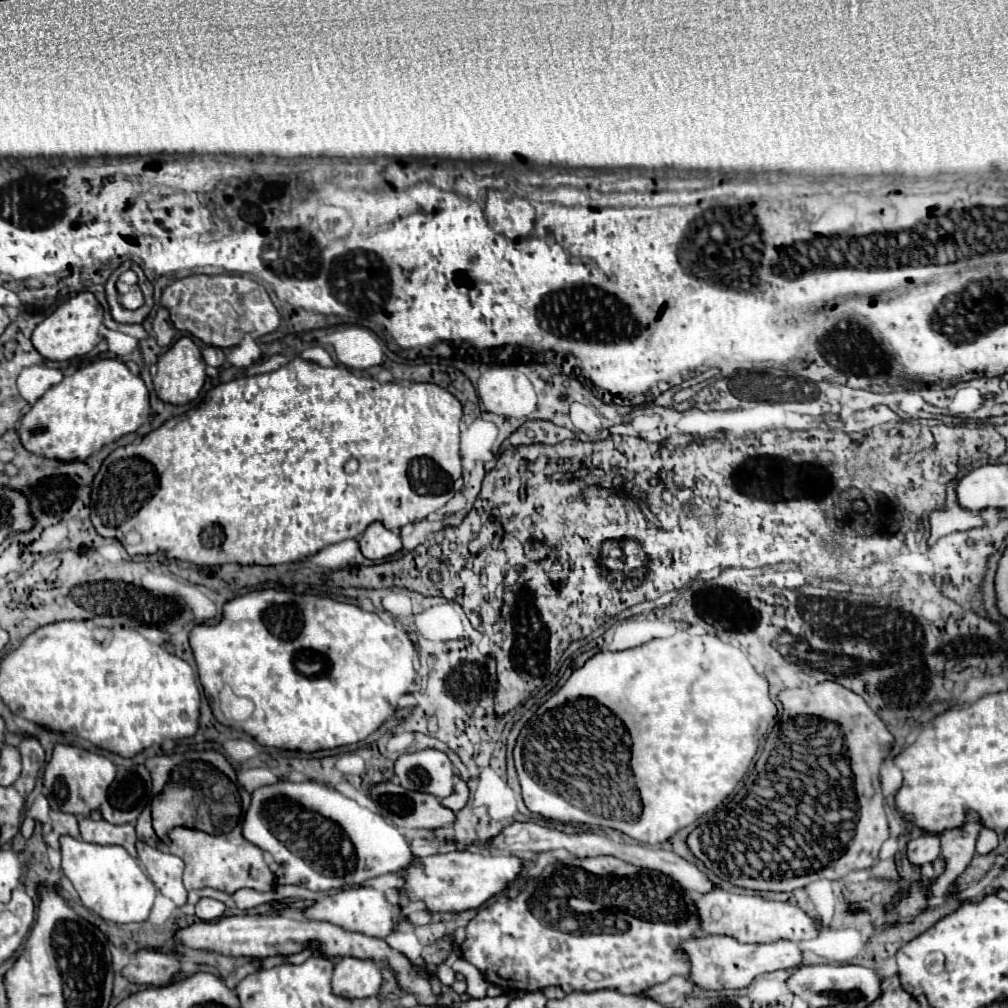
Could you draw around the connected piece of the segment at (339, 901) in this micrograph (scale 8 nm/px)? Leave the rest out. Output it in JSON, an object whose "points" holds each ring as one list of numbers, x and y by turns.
{"points":[[358,887,358,889,340,891,336,895,328,895,328,897,324,897,324,901,316,901,308,909,304,909,302,913,304,913,304,917,308,917,312,921,328,921,328,923,340,925,348,931,366,933,366,935,372,935,372,937,386,937,388,933,392,933,396,929,396,921,392,921,392,915,396,911,398,911,398,907,390,905,386,901,384,893,380,893,376,889]]}

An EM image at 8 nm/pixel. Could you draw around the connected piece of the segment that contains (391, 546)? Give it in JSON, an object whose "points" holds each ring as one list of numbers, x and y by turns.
{"points":[[372,523,358,539,358,545,360,545,362,555,372,561,386,559,402,549,400,537,392,531,388,531,382,523]]}

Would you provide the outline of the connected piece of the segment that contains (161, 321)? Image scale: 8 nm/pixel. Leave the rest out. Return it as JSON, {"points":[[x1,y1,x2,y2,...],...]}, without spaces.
{"points":[[160,307,154,321,152,321,152,329,156,333,156,341,160,347,168,347,172,343,172,339,176,337,176,329,174,325,170,323,170,317,168,317,168,309]]}

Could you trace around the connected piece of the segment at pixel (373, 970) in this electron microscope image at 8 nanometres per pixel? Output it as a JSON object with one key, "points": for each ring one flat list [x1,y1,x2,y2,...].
{"points":[[344,957,334,965,332,993,348,999,374,997,380,989,382,975,374,961]]}

